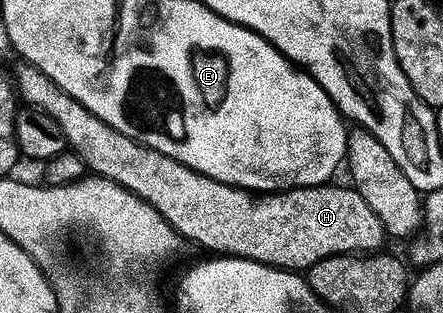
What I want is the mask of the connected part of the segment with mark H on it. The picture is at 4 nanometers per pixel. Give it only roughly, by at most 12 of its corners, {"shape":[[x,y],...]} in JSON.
{"shape":[[19,63],[21,103],[95,177],[222,258],[301,273],[378,254],[353,187],[221,184],[120,134]]}

